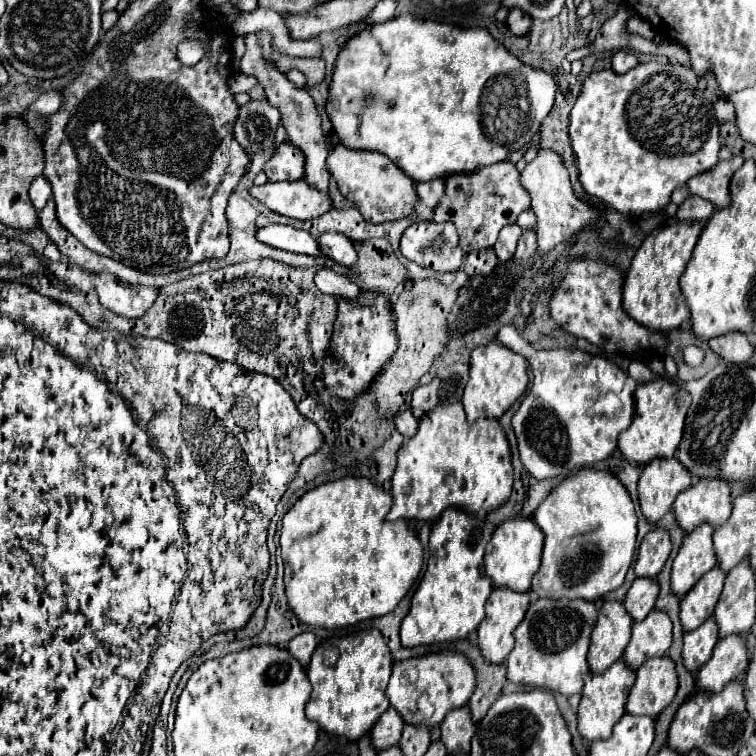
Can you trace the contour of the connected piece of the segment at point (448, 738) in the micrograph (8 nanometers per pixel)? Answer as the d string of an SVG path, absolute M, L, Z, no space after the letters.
M468 707L452 709L440 725L442 737L440 741L446 745L448 755L470 753L470 739L474 735L474 723Z

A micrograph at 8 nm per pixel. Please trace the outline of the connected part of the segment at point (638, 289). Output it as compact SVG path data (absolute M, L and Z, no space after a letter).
M678 221L678 223L672 223L670 227L652 231L636 251L632 265L626 273L622 303L626 313L632 319L636 319L640 325L666 333L690 319L690 309L680 291L680 277L694 251L700 231L702 231L702 225L696 221L692 223Z

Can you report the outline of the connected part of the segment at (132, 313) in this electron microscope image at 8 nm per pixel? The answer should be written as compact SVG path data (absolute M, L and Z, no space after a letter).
M96 273L94 289L104 309L126 319L142 317L158 295L158 291L152 287L120 285L120 281L110 273Z

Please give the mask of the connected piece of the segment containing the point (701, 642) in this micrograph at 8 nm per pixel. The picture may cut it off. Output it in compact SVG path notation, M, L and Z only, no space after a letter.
M712 617L706 619L696 631L690 631L684 635L682 659L684 659L684 665L688 667L688 671L696 673L704 663L708 663L716 641L718 641L716 621Z

